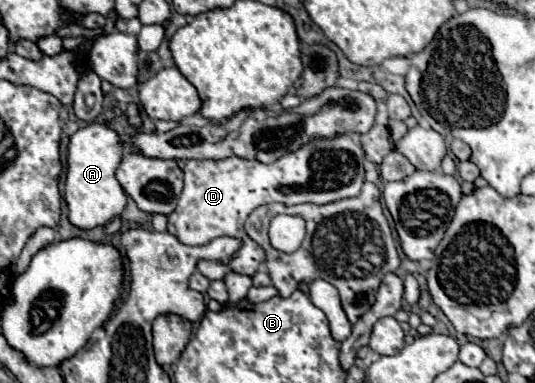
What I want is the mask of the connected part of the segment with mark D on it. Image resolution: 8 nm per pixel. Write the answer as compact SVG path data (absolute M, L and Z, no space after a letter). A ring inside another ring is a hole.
M340 135L334 139L314 139L312 143L304 145L302 149L284 155L282 159L274 161L272 165L264 165L260 161L246 161L240 157L228 157L220 161L186 161L184 167L184 191L178 199L178 205L174 213L168 215L168 233L172 233L180 243L184 245L206 245L216 237L228 235L242 239L242 249L236 253L236 257L230 261L230 265L222 265L216 261L200 261L198 271L208 279L224 279L228 273L240 273L252 277L260 265L264 263L266 255L260 245L256 245L244 231L246 217L260 205L268 203L284 203L284 205L296 205L296 203L314 203L314 205L326 205L340 199L356 197L360 195L362 183L364 183L364 151L352 141L350 135Z

